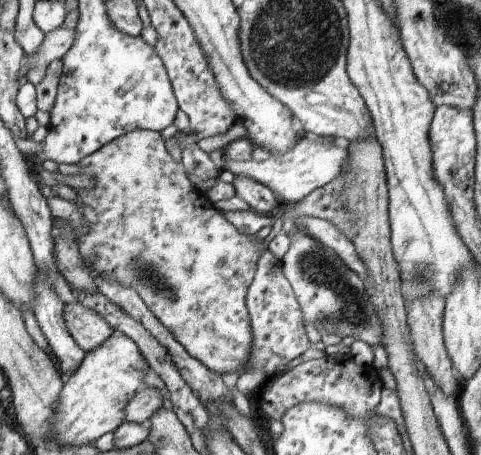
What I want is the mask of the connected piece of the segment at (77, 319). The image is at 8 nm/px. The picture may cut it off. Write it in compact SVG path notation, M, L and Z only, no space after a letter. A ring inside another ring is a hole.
M79 302L64 305L62 315L67 330L86 353L94 351L115 332L101 315Z

